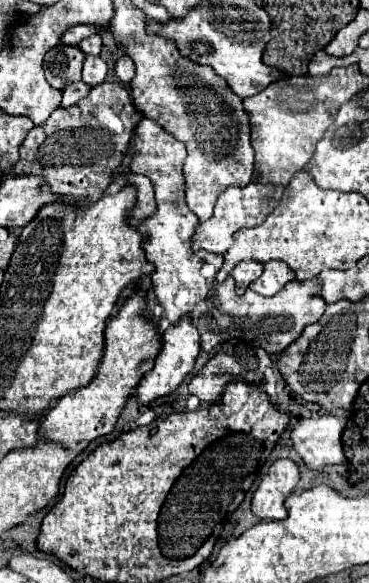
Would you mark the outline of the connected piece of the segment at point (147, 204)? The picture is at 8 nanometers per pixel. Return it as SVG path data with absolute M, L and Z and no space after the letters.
M128 173L126 175L128 185L136 187L136 205L132 207L132 211L128 213L128 223L132 227L138 227L148 215L152 215L152 211L156 211L156 201L154 201L154 189L148 177L144 175L134 175Z

